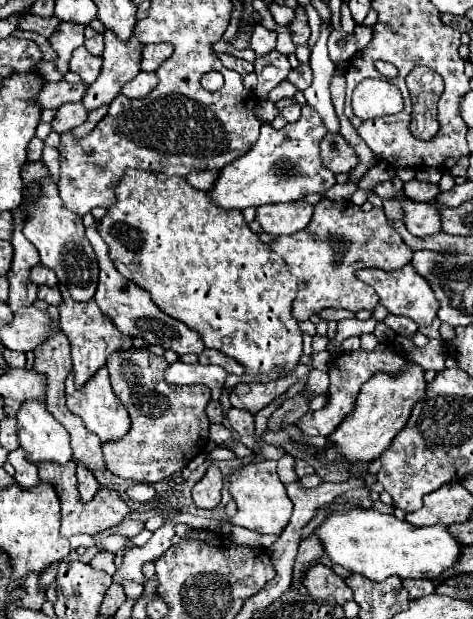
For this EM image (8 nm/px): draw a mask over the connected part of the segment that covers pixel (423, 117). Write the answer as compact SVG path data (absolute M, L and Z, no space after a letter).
M414 67L408 73L406 83L412 97L410 131L418 139L432 139L432 135L438 131L436 103L444 91L444 81L428 67Z

